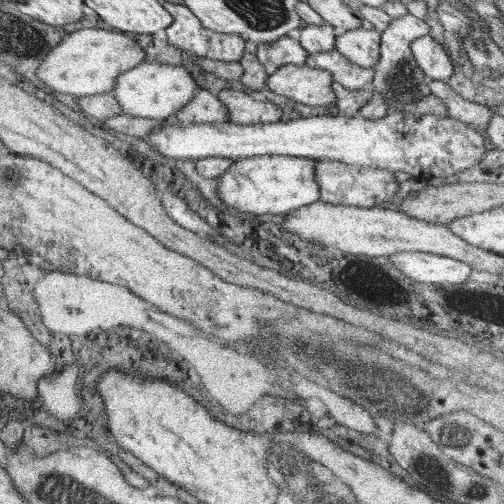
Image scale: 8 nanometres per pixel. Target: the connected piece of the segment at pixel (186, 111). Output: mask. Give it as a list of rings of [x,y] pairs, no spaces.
[[[196,89],[195,98],[174,117],[178,121],[196,124],[197,122],[212,123],[229,120],[229,112],[224,103],[206,89]]]

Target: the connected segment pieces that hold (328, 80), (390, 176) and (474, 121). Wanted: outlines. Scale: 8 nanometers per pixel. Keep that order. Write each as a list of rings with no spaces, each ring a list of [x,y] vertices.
[[[286,64],[267,78],[272,92],[291,98],[296,104],[302,103],[308,109],[336,102],[332,83],[332,75],[327,70],[296,64]]]
[[[316,159],[315,179],[319,186],[322,202],[356,206],[360,208],[372,208],[386,202],[397,202],[400,182],[396,180],[394,173],[383,168],[360,166],[355,163],[344,163],[331,159]]]
[[[428,80],[427,85],[436,97],[446,103],[450,117],[474,126],[483,133],[486,131],[494,108],[462,98],[446,81]]]

